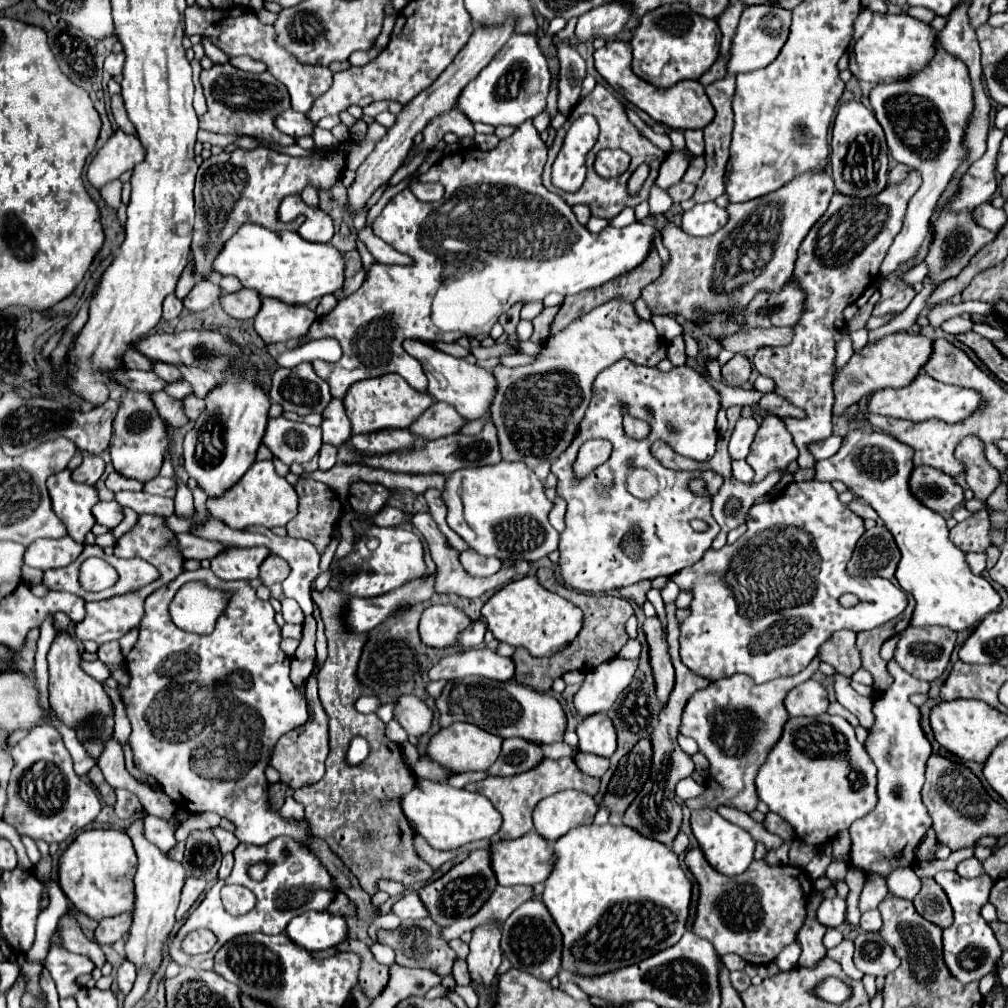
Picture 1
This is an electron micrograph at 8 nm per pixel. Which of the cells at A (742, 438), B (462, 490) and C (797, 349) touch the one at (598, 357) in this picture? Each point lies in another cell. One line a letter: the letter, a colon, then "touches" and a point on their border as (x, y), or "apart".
A: apart
B: touches (518, 460)
C: apart

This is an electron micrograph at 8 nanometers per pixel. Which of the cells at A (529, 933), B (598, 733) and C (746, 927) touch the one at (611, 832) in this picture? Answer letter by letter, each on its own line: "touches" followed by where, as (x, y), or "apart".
A: touches (556, 928)
B: apart
C: touches (690, 877)

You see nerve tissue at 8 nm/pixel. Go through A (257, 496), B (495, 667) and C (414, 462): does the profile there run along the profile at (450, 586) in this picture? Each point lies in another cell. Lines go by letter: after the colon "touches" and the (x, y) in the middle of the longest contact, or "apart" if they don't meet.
A: apart
B: apart
C: apart

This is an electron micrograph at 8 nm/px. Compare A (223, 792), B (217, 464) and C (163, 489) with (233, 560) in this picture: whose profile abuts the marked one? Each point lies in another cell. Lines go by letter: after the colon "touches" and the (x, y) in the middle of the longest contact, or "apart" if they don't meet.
A: touches (224, 579)
B: apart
C: apart

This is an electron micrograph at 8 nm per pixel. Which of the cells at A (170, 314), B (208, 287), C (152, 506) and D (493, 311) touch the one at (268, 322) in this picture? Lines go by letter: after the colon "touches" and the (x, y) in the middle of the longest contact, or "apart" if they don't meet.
A: apart
B: apart
C: apart
D: touches (292, 337)

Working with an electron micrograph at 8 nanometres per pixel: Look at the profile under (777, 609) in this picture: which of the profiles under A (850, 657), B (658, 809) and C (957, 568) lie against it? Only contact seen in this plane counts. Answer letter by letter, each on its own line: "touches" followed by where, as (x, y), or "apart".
A: touches (833, 634)
B: touches (680, 657)
C: touches (820, 481)

